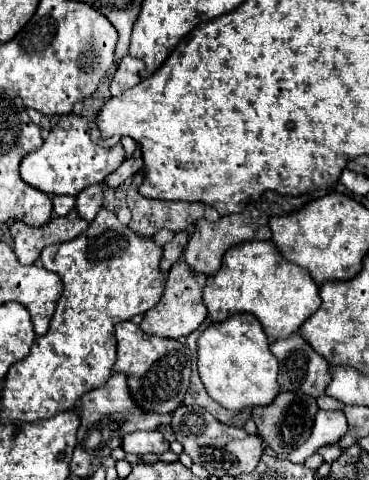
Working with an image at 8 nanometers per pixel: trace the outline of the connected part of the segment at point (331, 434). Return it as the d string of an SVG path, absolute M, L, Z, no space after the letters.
M319 409L315 415L315 425L313 425L313 433L311 433L309 441L305 445L301 445L299 449L291 451L287 457L293 463L303 463L319 447L339 441L345 435L345 431L347 431L347 419L345 419L343 411L321 411Z

